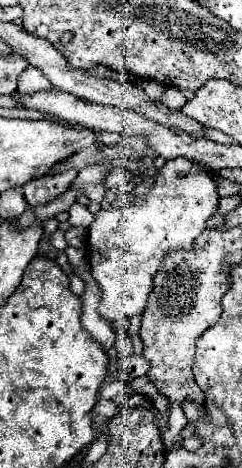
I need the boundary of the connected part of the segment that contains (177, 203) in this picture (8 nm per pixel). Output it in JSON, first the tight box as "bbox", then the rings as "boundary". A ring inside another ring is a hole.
{"bbox":[89,158,219,320],"boundary":[[[187,158],[167,160],[163,168],[155,172],[155,184],[151,186],[149,194],[141,198],[133,198],[131,206],[99,210],[95,214],[95,220],[89,226],[89,264],[93,270],[93,278],[101,286],[99,314],[103,318],[119,320],[119,318],[131,318],[135,314],[143,314],[153,282],[151,278],[157,272],[157,266],[161,266],[161,258],[177,246],[183,248],[193,246],[193,240],[207,228],[207,220],[219,208],[219,194],[217,194],[217,186],[189,186],[191,184],[189,178],[199,180],[199,168],[203,166]]]}

